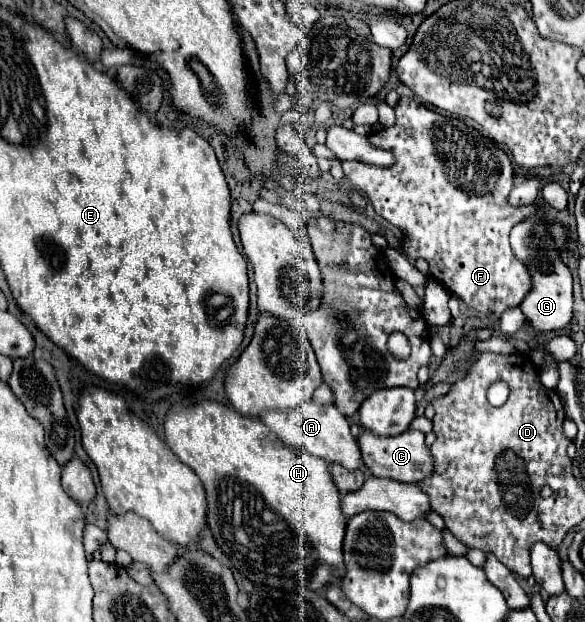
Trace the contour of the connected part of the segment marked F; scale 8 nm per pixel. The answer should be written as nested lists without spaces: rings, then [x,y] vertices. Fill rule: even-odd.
[[[401,98],[401,102],[395,108],[395,114],[397,114],[395,126],[377,130],[369,138],[377,148],[393,152],[397,162],[389,168],[377,168],[361,162],[343,162],[349,186],[361,192],[361,196],[365,196],[373,204],[379,216],[383,216],[387,222],[391,222],[403,232],[401,240],[403,254],[415,260],[417,258],[427,260],[433,280],[441,282],[449,292],[453,292],[475,312],[485,316],[493,314],[499,320],[507,308],[519,306],[527,292],[531,290],[529,270],[527,266],[523,266],[519,258],[515,258],[509,244],[509,232],[513,226],[521,222],[521,218],[529,218],[529,214],[537,214],[537,210],[541,210],[541,218],[549,222],[549,234],[557,242],[557,250],[561,252],[567,248],[569,240],[565,224],[555,216],[543,212],[543,208],[537,204],[519,208],[509,206],[507,196],[513,188],[513,164],[509,156],[497,146],[497,142],[483,136],[477,128],[467,126],[457,118],[441,116],[425,108],[423,104],[415,102],[413,98]]]

